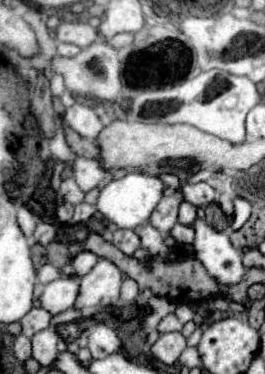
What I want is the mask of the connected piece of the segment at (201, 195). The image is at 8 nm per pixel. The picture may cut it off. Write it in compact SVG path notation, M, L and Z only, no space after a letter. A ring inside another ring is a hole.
M186 182L180 186L180 194L182 194L182 200L190 202L196 208L202 208L202 206L216 202L216 192L208 182L198 182L198 184Z

